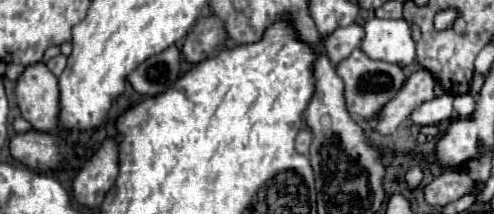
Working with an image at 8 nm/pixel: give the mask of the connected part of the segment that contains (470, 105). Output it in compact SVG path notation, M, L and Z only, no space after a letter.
M460 95L454 99L454 109L458 115L462 117L468 117L476 111L476 99L472 95Z

